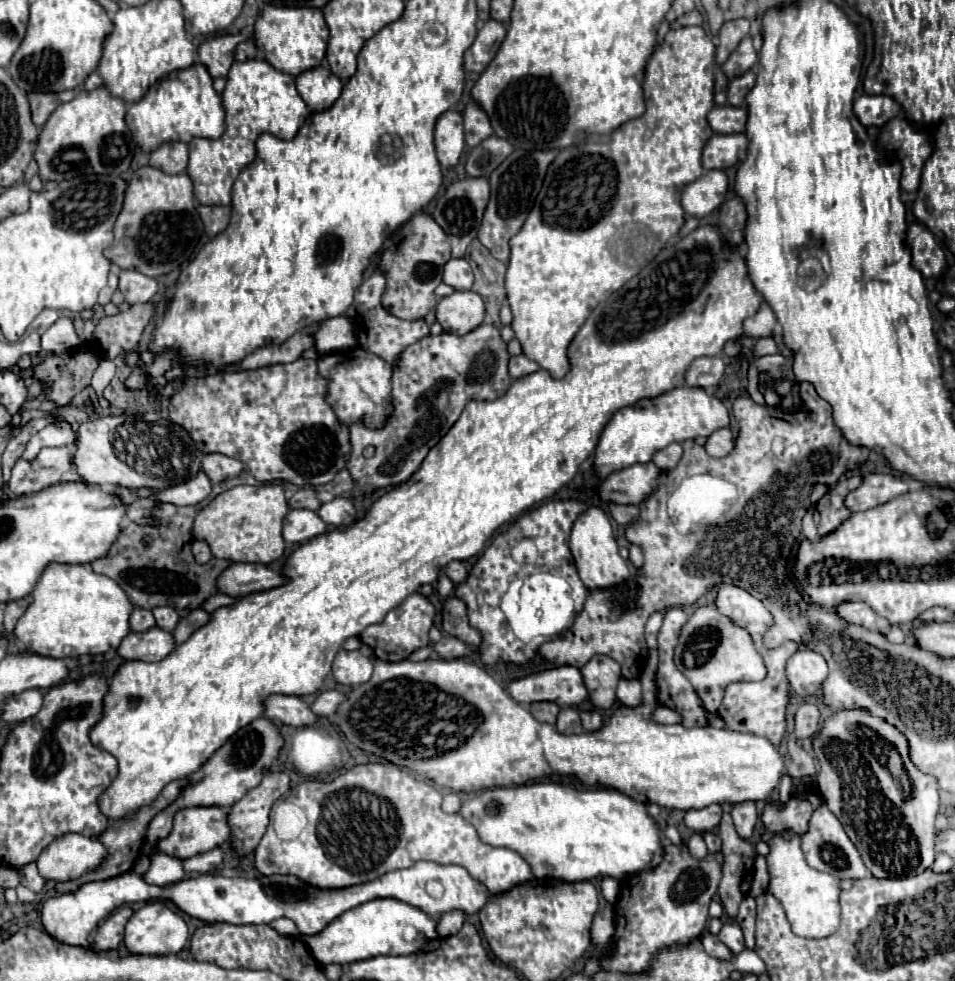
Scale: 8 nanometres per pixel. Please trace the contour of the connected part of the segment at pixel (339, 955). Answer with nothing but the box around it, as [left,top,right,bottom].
[303,898,439,964]

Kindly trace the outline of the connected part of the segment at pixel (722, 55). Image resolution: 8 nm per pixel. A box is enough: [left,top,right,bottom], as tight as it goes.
[715,18,749,64]

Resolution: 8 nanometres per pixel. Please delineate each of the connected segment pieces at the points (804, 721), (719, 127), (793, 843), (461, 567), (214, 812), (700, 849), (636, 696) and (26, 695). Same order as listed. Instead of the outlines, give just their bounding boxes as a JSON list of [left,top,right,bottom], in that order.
[[795,704,819,738],[707,104,749,134],[767,832,839,938],[445,562,467,584],[157,806,231,860],[689,834,709,860],[617,678,643,708],[1,690,43,722]]

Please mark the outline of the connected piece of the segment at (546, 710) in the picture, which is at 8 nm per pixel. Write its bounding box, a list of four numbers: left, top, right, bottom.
[529,702,561,724]

